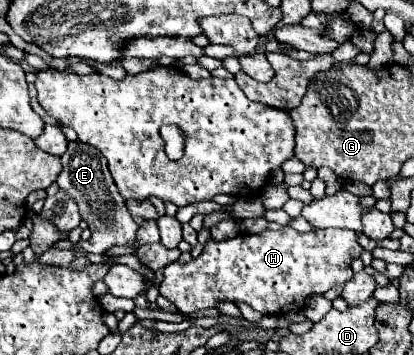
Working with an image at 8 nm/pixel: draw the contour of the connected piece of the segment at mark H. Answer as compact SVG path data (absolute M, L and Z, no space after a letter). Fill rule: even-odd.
M291 227L279 231L261 231L261 233L239 233L233 239L225 241L207 241L203 253L189 263L171 263L165 267L165 277L159 283L159 291L167 297L181 313L195 313L207 307L215 307L219 301L249 303L261 315L281 315L289 311L301 311L309 295L325 293L333 285L343 285L351 275L351 261L359 257L363 247L357 241L357 235L345 229L311 229L309 233L297 233Z

